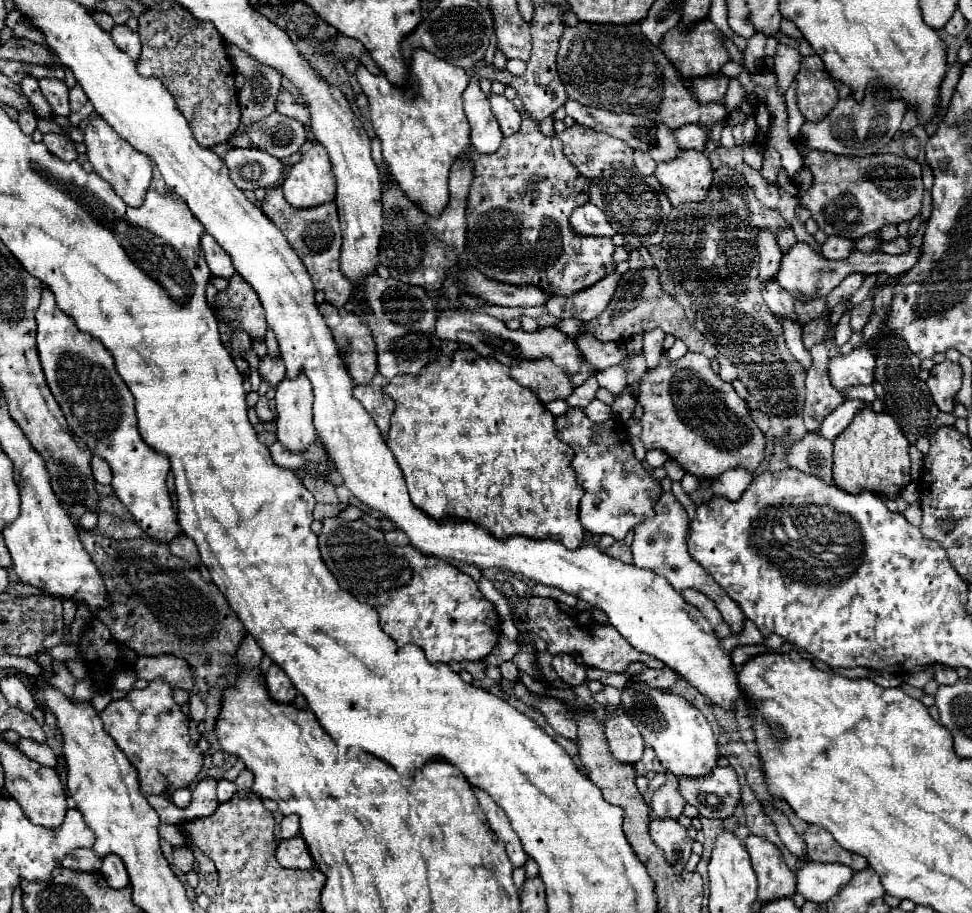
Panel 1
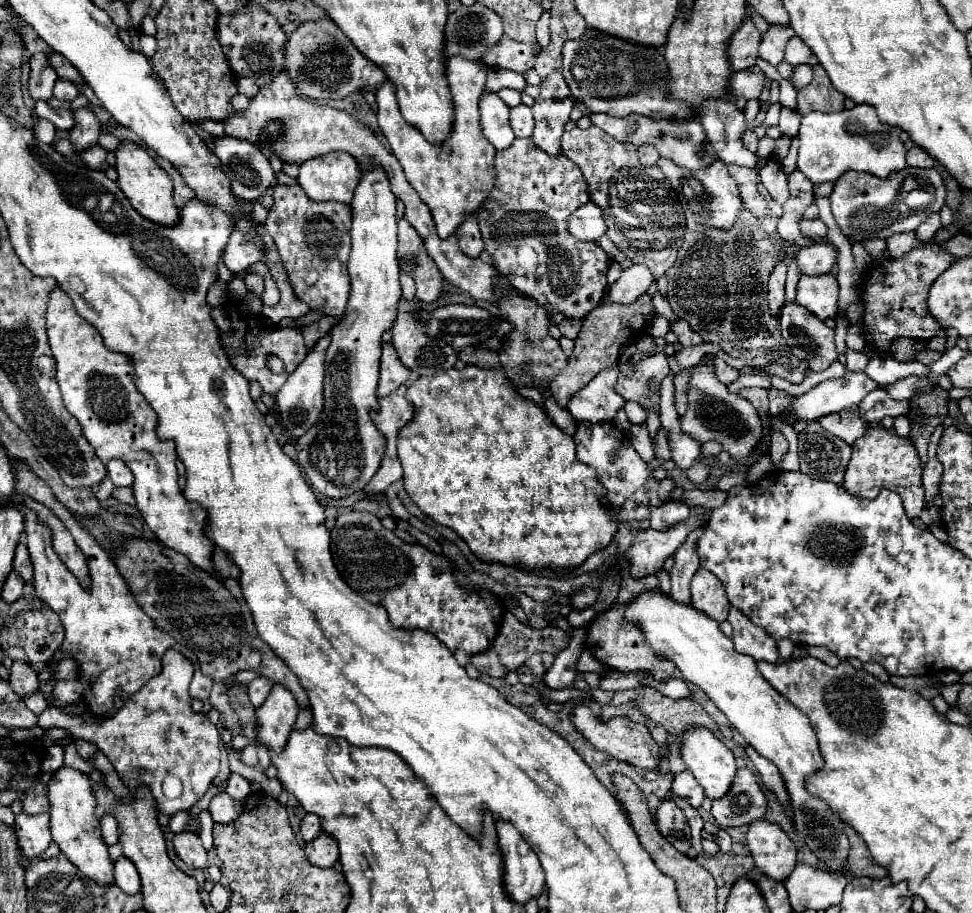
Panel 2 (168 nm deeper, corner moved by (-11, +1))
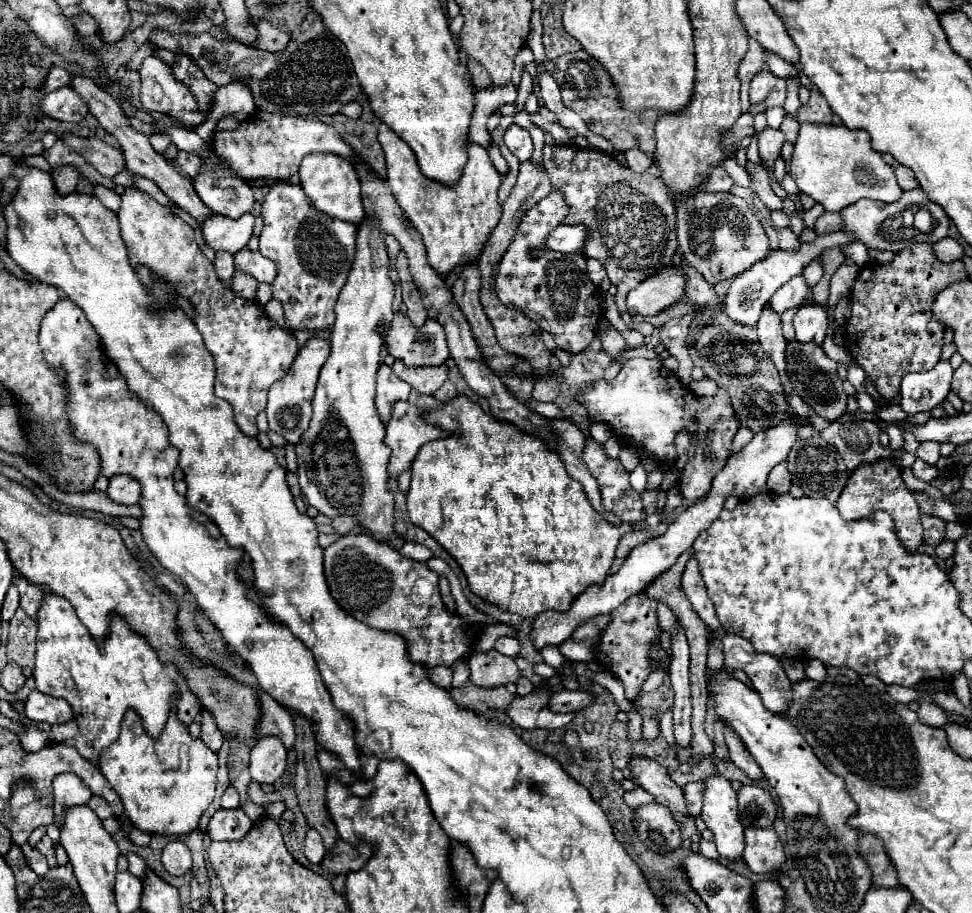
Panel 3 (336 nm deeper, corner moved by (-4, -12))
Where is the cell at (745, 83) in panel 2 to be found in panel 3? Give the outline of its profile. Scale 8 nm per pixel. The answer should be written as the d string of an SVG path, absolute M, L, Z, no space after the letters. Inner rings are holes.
M777 80L775 88L769 92L767 100L763 100L763 106L783 106L785 104L785 80Z

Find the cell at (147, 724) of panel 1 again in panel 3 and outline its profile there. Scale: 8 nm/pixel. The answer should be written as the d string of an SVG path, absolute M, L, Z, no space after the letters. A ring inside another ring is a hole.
M127 710L121 734L103 750L99 766L119 794L129 820L149 834L189 834L215 796L217 754L201 738L191 738L187 726L175 718L175 710L169 712L159 738L147 736L139 714Z

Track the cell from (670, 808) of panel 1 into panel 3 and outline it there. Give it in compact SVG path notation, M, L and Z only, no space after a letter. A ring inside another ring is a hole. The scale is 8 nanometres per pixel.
M689 782L687 786L683 786L683 794L685 794L687 808L689 808L691 816L699 816L699 814L701 814L701 794L703 794L703 782Z

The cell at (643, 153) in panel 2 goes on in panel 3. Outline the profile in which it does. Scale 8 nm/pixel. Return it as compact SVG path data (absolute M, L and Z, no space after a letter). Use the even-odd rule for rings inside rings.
M627 150L625 152L625 160L627 160L627 164L629 164L629 168L633 170L633 172L637 172L637 174L643 174L643 172L647 172L649 170L649 166L653 164L653 160L645 154L645 152L641 152L641 150Z

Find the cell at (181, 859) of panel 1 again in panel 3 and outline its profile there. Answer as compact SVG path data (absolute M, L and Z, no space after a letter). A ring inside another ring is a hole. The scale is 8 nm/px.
M169 842L163 848L163 866L171 876L183 876L191 870L191 850L183 842Z

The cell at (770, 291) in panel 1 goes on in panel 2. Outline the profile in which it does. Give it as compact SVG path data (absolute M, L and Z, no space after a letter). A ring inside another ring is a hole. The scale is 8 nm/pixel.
M786 303L780 315L782 337L786 339L794 357L804 361L810 371L824 371L838 361L834 345L834 331L818 317L810 315L798 303Z

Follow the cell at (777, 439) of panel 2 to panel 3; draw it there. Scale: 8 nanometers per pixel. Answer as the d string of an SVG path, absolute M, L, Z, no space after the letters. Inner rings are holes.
M781 462L771 470L771 474L767 478L767 488L775 494L785 494L789 490L789 486L791 486L791 476L787 472L787 464Z

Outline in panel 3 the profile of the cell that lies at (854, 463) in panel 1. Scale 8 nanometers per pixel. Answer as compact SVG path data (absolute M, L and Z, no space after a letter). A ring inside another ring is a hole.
M883 458L875 464L861 464L849 474L849 480L835 504L845 520L861 520L877 510L885 510L895 520L895 530L907 552L915 552L923 544L923 526L919 520L919 506L913 492L901 480L901 468L891 460Z

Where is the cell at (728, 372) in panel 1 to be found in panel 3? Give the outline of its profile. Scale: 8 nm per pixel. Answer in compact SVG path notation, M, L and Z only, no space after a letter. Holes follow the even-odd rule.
M707 378L701 380L701 382L693 382L693 380L691 380L689 388L691 388L697 396L715 396L717 390L719 390L719 386L717 386L713 380L707 380Z

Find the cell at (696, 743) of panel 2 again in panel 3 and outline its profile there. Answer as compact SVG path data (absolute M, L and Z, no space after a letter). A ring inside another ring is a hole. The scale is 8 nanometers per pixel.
M721 774L707 776L703 782L705 792L701 818L715 834L713 842L719 854L729 860L739 860L743 852L743 826L739 824L737 814L737 792Z

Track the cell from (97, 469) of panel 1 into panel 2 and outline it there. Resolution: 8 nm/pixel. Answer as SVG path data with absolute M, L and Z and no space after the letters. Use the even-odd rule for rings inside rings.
M114 459L114 461L110 461L106 467L108 467L108 477L112 479L112 483L114 483L116 487L130 487L130 485L134 483L134 475L132 475L132 471L126 467L124 461Z

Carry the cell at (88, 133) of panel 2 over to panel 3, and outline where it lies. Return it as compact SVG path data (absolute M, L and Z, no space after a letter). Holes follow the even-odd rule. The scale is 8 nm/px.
M65 164L65 166L55 168L51 172L51 176L53 176L53 182L61 194L75 192L75 186L79 182L79 170L73 164Z

